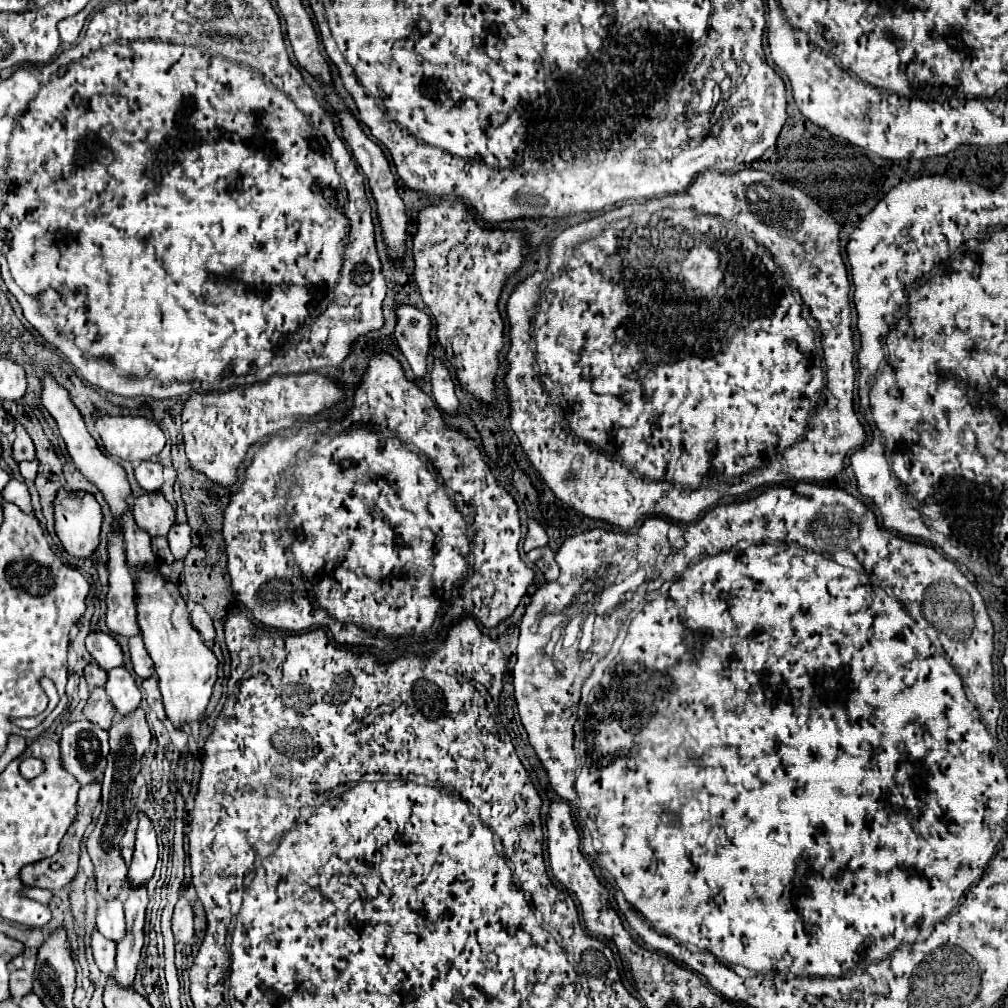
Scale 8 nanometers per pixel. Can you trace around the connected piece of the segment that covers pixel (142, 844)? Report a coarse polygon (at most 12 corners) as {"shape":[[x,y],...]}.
{"shape":[[141,810],[137,844],[129,866],[131,886],[153,876],[159,858],[157,834]]}

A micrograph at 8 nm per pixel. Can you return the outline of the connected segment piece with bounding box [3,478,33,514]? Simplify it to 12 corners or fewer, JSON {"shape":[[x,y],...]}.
{"shape":[[19,480],[3,490],[3,500],[13,502],[25,514],[33,512],[31,494]]}

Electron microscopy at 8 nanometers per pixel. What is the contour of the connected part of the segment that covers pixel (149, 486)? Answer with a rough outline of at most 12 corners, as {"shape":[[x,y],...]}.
{"shape":[[139,462],[135,478],[145,492],[157,492],[163,484],[163,464]]}

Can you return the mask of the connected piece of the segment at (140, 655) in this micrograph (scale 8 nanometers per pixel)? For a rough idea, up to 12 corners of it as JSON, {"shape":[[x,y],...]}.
{"shape":[[139,634],[129,638],[131,662],[141,678],[153,676],[153,660]]}

